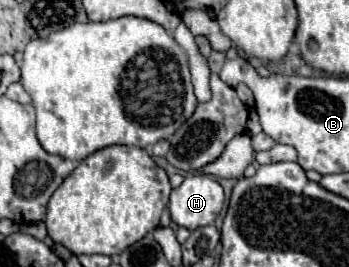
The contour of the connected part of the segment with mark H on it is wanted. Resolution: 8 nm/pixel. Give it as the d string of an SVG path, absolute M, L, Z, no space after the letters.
M190 174L170 194L170 214L178 226L196 230L216 220L224 206L222 186L204 174Z

